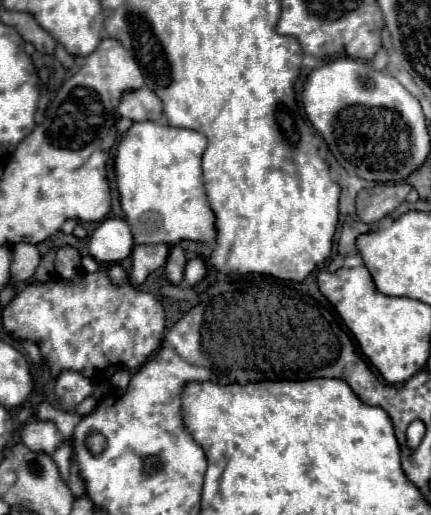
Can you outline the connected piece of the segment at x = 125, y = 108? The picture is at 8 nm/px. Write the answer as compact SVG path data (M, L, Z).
M147 87L123 93L119 99L117 111L131 121L161 121L163 119L161 99L157 99L157 95Z

